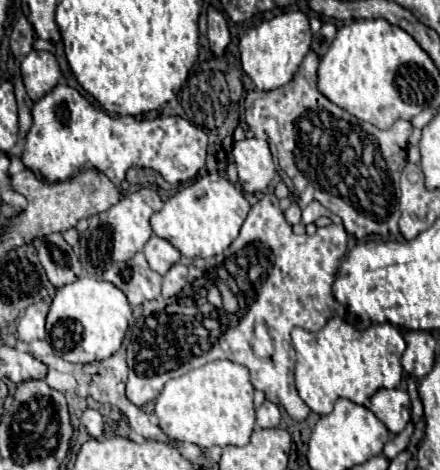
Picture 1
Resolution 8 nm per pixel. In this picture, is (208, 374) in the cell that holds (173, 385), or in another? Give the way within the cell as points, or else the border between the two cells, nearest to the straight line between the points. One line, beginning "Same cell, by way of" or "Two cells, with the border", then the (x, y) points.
Same cell, by way of (186, 385)

